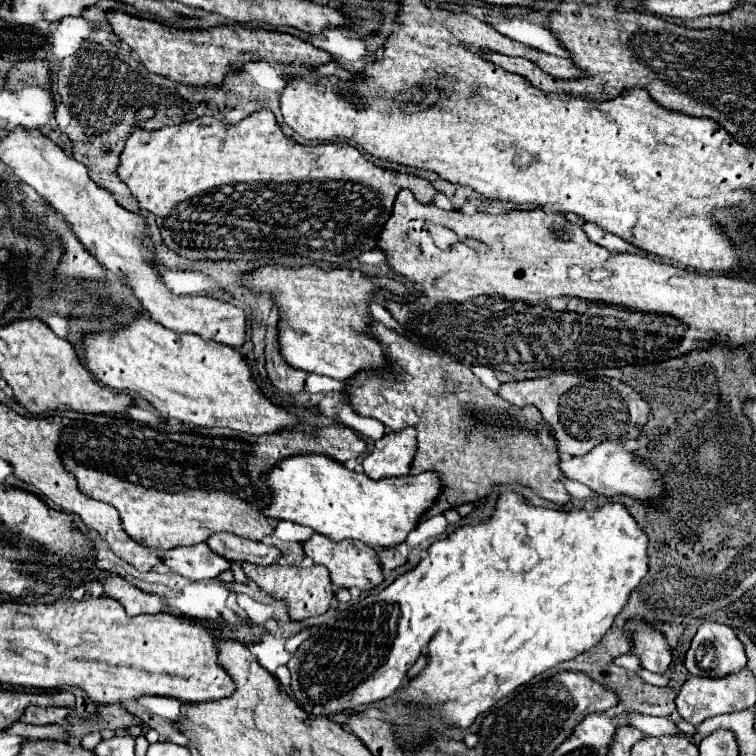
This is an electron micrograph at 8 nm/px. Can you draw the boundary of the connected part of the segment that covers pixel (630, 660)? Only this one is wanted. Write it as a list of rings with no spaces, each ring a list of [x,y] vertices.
[[[632,654],[618,656],[614,664],[616,664],[616,666],[622,666],[622,668],[626,668],[626,670],[632,670],[632,672],[636,672],[636,670],[640,668],[640,662],[636,662],[636,656],[632,656]]]

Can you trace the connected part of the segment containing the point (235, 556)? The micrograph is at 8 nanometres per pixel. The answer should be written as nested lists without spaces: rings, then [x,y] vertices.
[[[212,534],[206,540],[206,544],[212,548],[212,552],[220,552],[220,556],[224,556],[226,560],[236,562],[252,562],[268,566],[280,558],[280,552],[268,542],[254,542],[232,534]]]

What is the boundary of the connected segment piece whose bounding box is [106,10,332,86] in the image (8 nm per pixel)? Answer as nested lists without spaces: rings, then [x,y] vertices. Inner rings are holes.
[[[120,10],[106,12],[106,18],[114,30],[114,34],[120,36],[122,42],[130,46],[132,52],[138,54],[140,62],[154,74],[168,76],[176,82],[184,84],[220,84],[224,76],[230,72],[230,66],[234,62],[246,64],[252,60],[268,60],[270,64],[310,64],[320,66],[328,64],[332,56],[320,48],[314,48],[312,44],[290,36],[286,32],[278,30],[264,30],[264,28],[244,28],[244,26],[214,26],[206,30],[182,30],[174,26],[166,26],[154,20],[130,16]]]

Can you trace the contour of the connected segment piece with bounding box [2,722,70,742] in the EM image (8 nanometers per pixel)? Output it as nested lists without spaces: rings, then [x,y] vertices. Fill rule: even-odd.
[[[12,724],[2,734],[18,734],[22,738],[50,738],[50,740],[62,740],[68,742],[70,734],[62,726],[26,726],[26,724]]]

